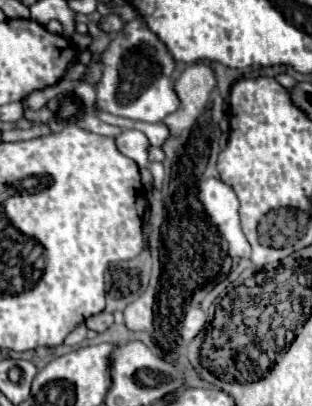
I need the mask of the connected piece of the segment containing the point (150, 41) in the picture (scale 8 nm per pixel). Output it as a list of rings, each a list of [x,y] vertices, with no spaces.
[[[136,17],[134,21],[126,23],[124,29],[118,31],[110,45],[100,53],[100,61],[104,69],[96,83],[96,91],[102,109],[108,113],[146,123],[158,123],[180,107],[180,99],[174,91],[176,61],[172,59],[168,47],[160,43],[158,35],[148,29],[144,19]]]

